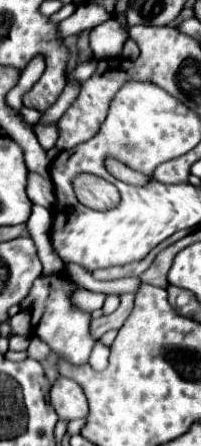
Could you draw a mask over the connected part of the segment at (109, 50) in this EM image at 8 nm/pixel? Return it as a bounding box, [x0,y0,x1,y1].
[89,19,127,59]

